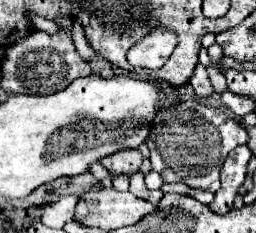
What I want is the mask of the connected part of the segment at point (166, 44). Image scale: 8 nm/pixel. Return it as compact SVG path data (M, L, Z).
M153 28L153 32L149 32L139 44L135 44L129 50L127 60L133 66L155 70L167 62L175 44L177 44L175 32L165 28Z

